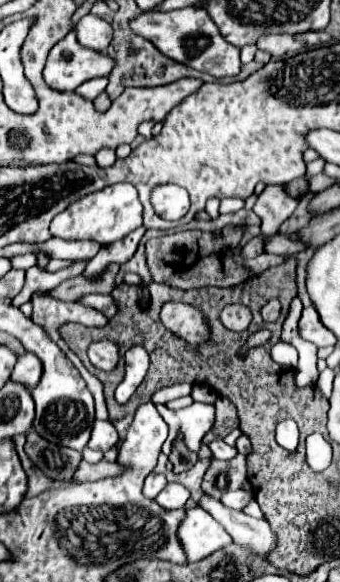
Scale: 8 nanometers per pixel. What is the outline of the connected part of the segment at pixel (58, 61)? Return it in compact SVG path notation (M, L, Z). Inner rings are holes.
M73 32L55 44L49 52L47 66L43 70L45 82L61 92L75 90L83 82L99 76L109 76L115 68L115 60L103 52L81 46Z

